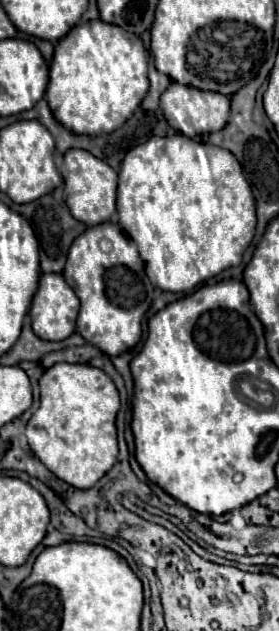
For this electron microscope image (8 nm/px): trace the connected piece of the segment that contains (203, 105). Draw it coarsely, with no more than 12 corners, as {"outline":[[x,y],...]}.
{"outline":[[171,83],[167,123],[187,137],[221,131],[229,99]]}

